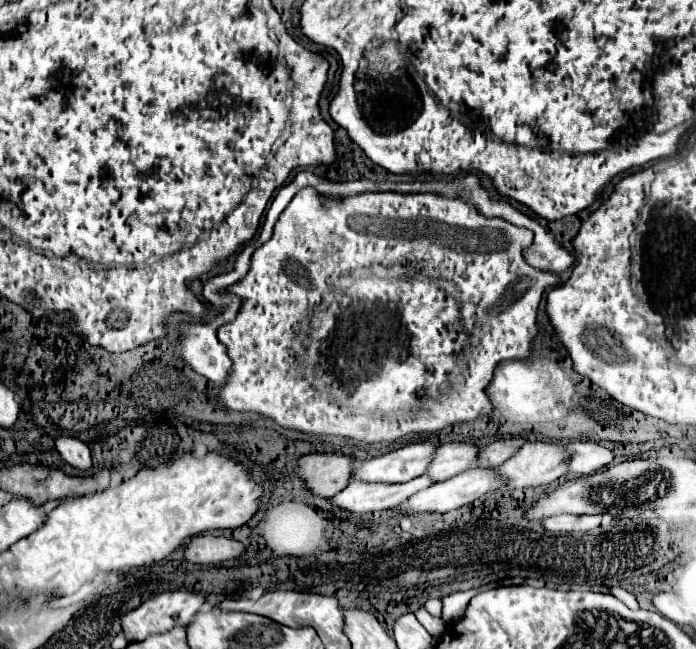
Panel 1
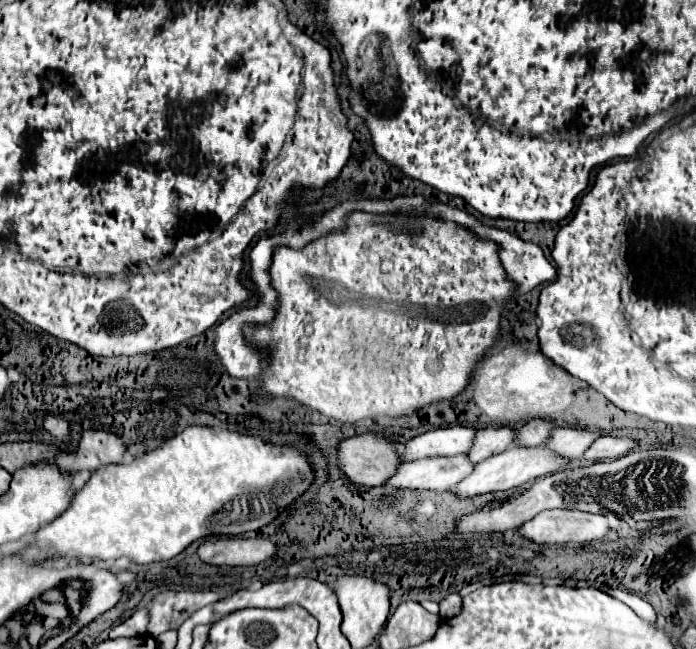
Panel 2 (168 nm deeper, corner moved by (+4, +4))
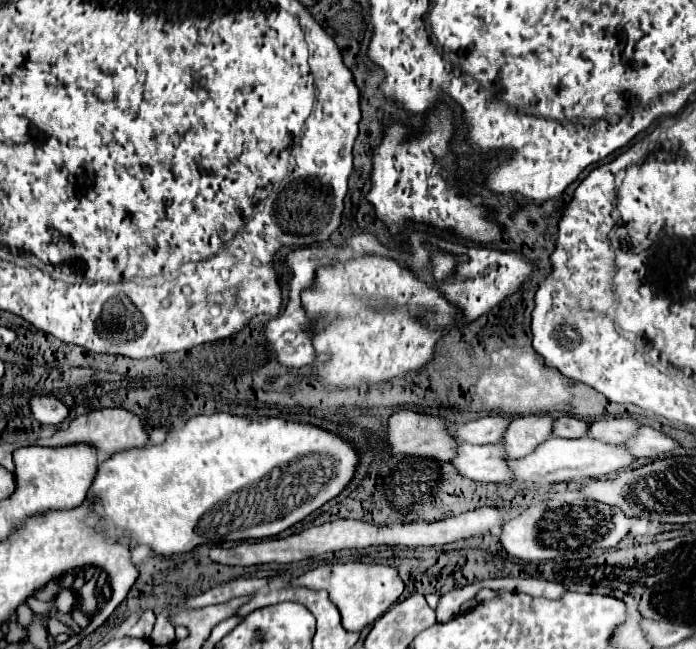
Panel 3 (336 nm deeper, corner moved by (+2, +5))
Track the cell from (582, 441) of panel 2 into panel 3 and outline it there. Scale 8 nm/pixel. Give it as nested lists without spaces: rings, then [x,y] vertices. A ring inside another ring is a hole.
[[[617,417],[617,419],[603,419],[603,421],[593,421],[587,437],[611,443],[611,445],[619,445],[623,441],[627,441],[629,437],[633,437],[635,429],[639,427],[637,421],[627,419],[627,417]]]

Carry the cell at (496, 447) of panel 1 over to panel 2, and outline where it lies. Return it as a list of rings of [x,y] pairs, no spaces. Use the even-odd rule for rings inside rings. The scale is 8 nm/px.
[[[531,420],[519,428],[517,446],[543,446],[549,442],[553,432],[553,422],[547,420]]]

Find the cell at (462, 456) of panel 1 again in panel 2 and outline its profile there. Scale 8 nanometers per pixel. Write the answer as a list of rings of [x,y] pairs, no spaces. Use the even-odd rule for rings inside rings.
[[[489,426],[489,428],[483,428],[477,432],[475,444],[467,452],[467,456],[477,464],[489,456],[501,454],[501,452],[513,448],[515,440],[517,440],[517,428],[509,428],[509,426],[491,428]]]

